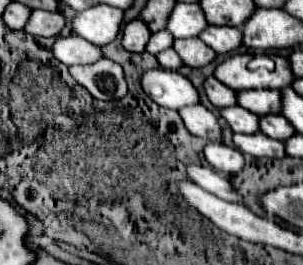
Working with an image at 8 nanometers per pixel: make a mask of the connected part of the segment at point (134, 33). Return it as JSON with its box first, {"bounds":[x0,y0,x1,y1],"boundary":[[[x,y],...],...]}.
{"bounds":[122,20,152,52],"boundary":[[[132,20],[132,22],[126,24],[126,28],[124,28],[122,44],[124,44],[124,48],[130,50],[130,52],[144,52],[144,46],[148,44],[148,34],[152,34],[152,32],[148,30],[148,26],[144,26],[144,22]]]}

